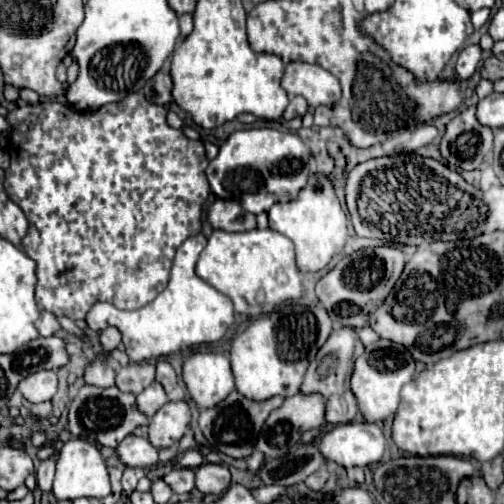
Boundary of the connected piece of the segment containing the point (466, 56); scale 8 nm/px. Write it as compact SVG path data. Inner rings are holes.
M478 44L464 48L464 50L458 54L458 62L456 62L456 76L458 76L460 80L468 80L468 78L476 72L476 68L478 68L480 60L482 60L482 50L480 50L480 46L478 46Z

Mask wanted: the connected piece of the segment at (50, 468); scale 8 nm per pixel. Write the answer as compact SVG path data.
M46 458L46 460L40 464L38 472L36 472L38 486L40 486L40 490L42 490L42 492L48 492L48 490L52 488L52 480L54 480L54 466L56 466L56 462L54 462L52 458Z

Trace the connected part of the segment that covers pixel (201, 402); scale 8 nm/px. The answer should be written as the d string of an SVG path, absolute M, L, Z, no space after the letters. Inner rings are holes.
M192 354L182 368L182 378L200 408L212 408L234 390L230 360L224 354Z

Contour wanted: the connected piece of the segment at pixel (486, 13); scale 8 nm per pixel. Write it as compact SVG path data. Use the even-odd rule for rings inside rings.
M483 8L478 11L470 13L471 22L475 29L479 29L487 23L490 17L490 8Z

